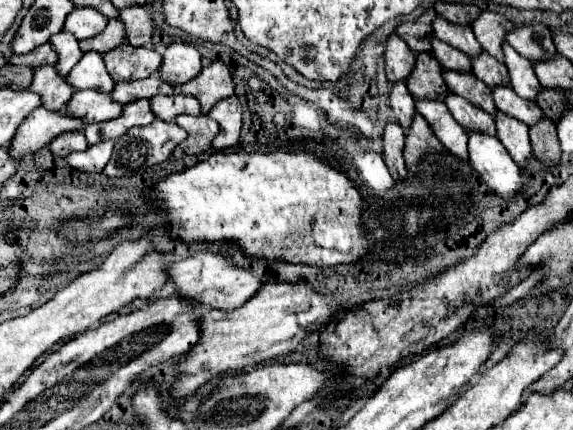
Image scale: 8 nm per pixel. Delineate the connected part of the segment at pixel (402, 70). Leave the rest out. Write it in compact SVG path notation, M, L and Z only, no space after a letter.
M390 34L386 40L386 76L390 82L400 82L408 78L410 70L414 68L414 52L408 48L408 44L398 36Z

